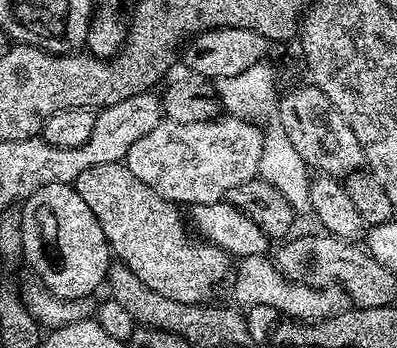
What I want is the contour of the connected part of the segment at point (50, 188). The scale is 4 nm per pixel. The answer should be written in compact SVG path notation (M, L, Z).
M50 183L38 191L34 191L23 202L24 210L18 213L22 227L23 260L28 261L30 268L36 272L35 280L51 291L56 297L64 301L73 301L83 297L92 297L95 289L108 280L108 266L110 264L110 250L106 235L102 235L102 227L98 227L98 219L82 195L72 185Z

